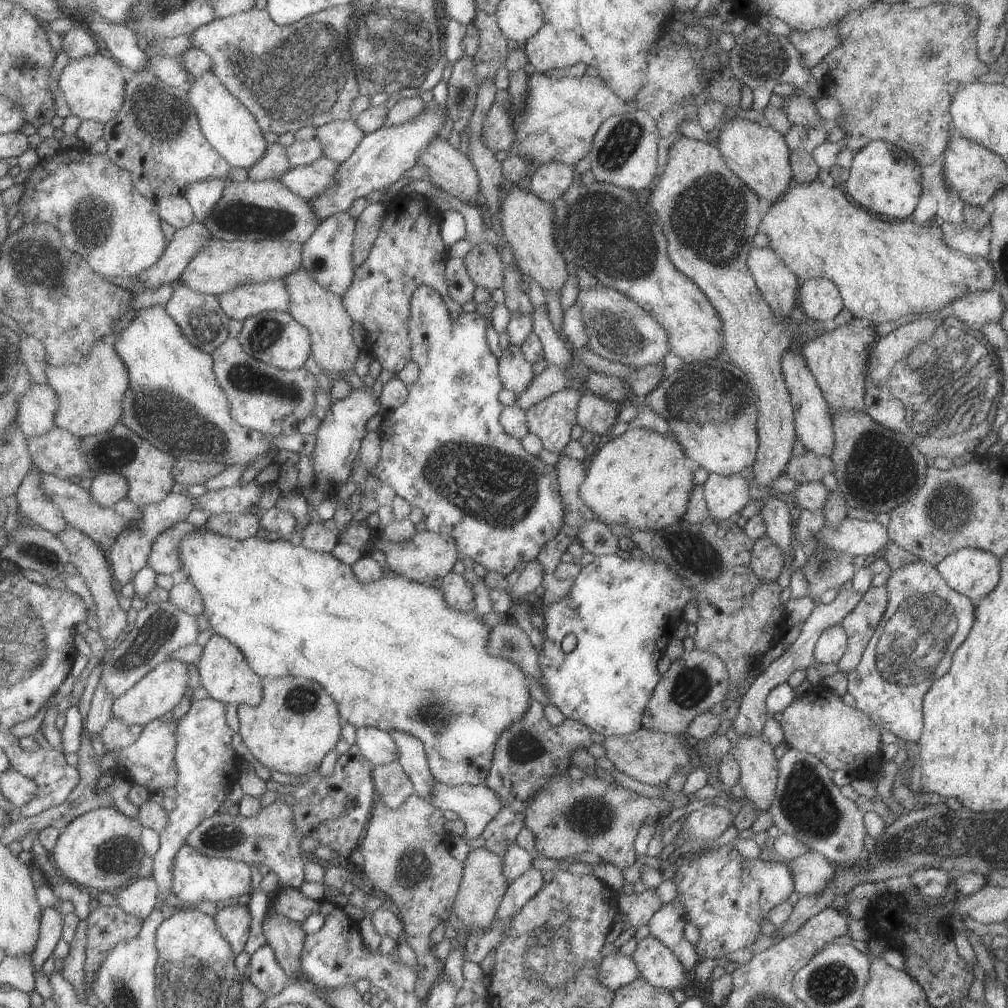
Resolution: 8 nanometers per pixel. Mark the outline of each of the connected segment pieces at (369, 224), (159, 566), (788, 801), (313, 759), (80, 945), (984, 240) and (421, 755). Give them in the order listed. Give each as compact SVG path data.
M370 202L369 206L356 220L356 228L353 241L353 258L355 268L363 264L371 252L372 246L379 236L382 226L382 218L386 214L386 206L383 203Z
M180 522L166 528L162 534L154 539L150 556L148 556L148 565L150 565L157 574L174 574L176 570L182 568L182 558L178 554L178 546L186 534L192 534L195 527L188 522Z
M788 749L778 760L779 775L776 787L776 796L769 808L773 824L778 827L780 833L786 833L804 842L810 851L825 856L836 867L854 866L859 862L860 854L864 850L864 838L868 834L864 826L864 815L858 805L842 795L840 787L832 781L833 772L822 764L813 754L796 749Z
M290 675L282 678L264 677L262 686L263 698L258 706L237 705L240 721L238 733L244 744L248 746L252 756L270 771L274 770L274 772L294 776L305 776L308 772L315 772L322 764L324 756L334 749L340 740L342 720L338 712L338 705L322 686L318 686L318 682L304 680L302 677Z
M79 920L79 926L70 942L69 954L64 959L63 977L80 993L86 987L84 966L86 962L86 945L88 938L87 920Z
M944 223L940 226L944 242L957 250L963 252L970 258L988 257L990 252L990 240L992 238L992 226L988 223L982 230L973 230L965 224L954 226L954 224Z
M390 730L388 734L396 742L397 761L410 777L415 794L425 799L432 798L435 777L430 772L422 740L402 730Z

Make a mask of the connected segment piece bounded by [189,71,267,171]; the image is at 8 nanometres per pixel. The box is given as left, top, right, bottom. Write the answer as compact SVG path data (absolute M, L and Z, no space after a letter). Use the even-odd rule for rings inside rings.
M209 71L199 75L198 79L190 79L191 90L189 91L189 102L196 110L199 124L208 140L208 143L226 160L231 168L244 168L248 171L254 164L261 162L262 156L267 148L266 138L258 125L257 119L242 105L215 76L214 72Z

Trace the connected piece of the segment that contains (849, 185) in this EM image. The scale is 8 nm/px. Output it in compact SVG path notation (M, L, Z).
M872 140L853 154L845 190L852 196L852 200L874 215L908 219L922 196L921 168L914 158L892 142Z

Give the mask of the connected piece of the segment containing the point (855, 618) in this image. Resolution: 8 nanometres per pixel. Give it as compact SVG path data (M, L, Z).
M870 587L862 594L862 600L846 615L841 625L847 632L847 649L837 662L845 673L856 670L868 642L882 620L888 604L886 587Z

